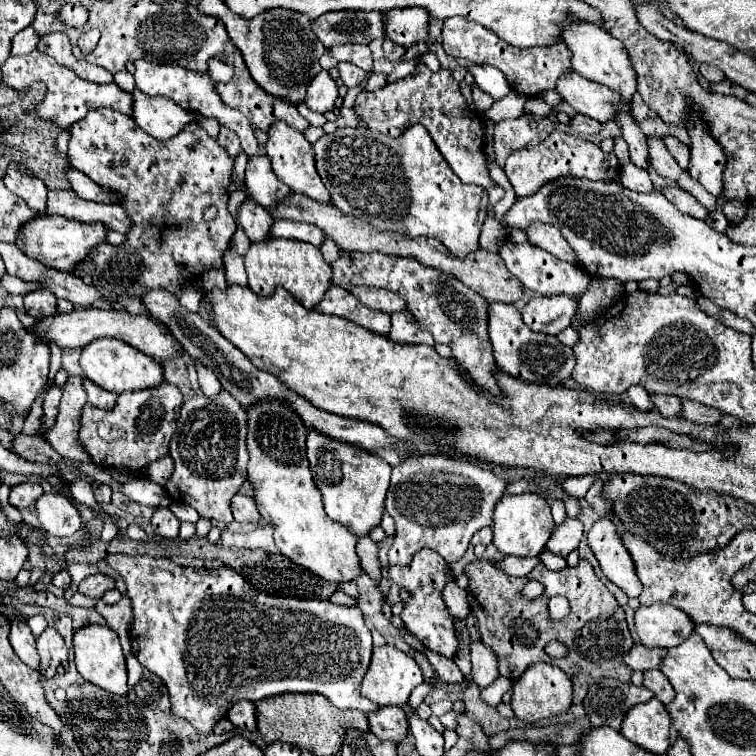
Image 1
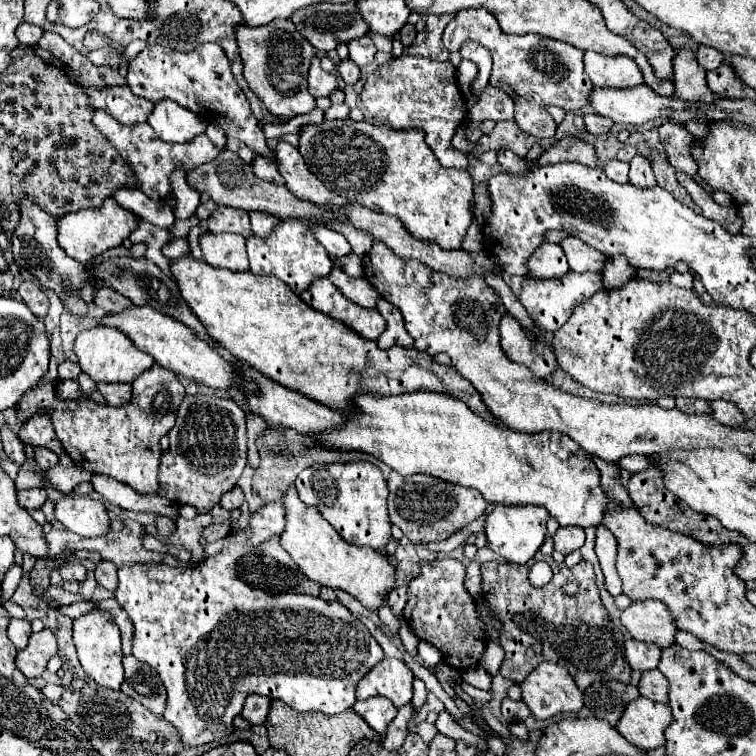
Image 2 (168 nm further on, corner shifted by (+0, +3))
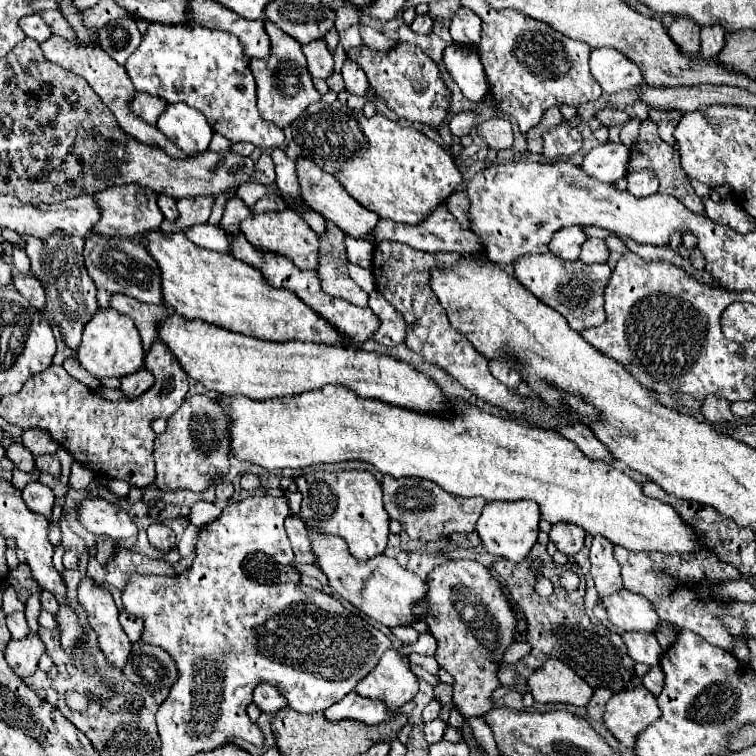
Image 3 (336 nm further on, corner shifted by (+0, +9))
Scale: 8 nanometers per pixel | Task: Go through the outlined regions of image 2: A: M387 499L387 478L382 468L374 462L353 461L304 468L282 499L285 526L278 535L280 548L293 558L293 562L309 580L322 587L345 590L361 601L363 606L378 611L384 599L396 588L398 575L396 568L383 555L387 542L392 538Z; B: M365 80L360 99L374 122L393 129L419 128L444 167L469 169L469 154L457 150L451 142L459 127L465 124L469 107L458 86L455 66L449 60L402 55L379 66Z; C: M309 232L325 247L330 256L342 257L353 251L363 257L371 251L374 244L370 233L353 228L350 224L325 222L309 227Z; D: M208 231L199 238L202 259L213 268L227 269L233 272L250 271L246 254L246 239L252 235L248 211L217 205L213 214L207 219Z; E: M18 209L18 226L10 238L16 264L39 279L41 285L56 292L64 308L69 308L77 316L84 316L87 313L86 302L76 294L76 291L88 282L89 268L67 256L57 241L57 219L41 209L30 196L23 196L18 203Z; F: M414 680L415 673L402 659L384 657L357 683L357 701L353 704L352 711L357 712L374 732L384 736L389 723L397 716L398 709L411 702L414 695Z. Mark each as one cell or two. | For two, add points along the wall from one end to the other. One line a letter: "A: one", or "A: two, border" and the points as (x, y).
A: two, border (294, 485), (298, 497), (315, 506), (345, 539), (382, 552)
B: one
C: two, border (324, 223), (332, 230), (338, 231), (346, 239), (352, 250)
D: two, border (207, 232), (234, 232), (245, 239)
E: one
F: two, border (357, 701), (375, 695), (382, 695), (398, 708)

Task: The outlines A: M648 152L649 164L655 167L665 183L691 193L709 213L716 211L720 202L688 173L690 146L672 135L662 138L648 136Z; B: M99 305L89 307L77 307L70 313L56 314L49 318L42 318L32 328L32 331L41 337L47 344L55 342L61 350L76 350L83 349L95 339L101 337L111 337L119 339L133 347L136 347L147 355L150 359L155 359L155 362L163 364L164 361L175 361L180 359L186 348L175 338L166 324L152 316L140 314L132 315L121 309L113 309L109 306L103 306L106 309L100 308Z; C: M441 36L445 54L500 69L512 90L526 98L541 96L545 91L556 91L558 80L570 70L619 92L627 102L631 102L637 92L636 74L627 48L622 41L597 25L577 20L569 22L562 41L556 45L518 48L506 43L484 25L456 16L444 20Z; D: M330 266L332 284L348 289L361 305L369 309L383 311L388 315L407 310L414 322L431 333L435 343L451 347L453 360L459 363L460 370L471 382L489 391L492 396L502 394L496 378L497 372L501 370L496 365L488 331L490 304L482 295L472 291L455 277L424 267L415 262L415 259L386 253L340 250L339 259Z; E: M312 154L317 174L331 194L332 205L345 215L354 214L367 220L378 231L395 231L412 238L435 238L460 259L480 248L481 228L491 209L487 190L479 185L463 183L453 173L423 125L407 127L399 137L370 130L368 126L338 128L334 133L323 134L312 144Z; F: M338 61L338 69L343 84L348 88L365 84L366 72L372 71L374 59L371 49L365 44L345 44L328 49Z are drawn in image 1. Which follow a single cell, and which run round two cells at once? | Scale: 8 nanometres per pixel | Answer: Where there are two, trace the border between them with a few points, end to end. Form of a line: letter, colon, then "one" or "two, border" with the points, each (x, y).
A: two, border (662, 138), (668, 152), (687, 170)
B: one
C: two, border (562, 39), (570, 51), (570, 65), (572, 69)
D: two, border (348, 289), (353, 284), (357, 284), (390, 290), (403, 299), (406, 309)
E: one
F: two, border (338, 62), (352, 62), (365, 72)

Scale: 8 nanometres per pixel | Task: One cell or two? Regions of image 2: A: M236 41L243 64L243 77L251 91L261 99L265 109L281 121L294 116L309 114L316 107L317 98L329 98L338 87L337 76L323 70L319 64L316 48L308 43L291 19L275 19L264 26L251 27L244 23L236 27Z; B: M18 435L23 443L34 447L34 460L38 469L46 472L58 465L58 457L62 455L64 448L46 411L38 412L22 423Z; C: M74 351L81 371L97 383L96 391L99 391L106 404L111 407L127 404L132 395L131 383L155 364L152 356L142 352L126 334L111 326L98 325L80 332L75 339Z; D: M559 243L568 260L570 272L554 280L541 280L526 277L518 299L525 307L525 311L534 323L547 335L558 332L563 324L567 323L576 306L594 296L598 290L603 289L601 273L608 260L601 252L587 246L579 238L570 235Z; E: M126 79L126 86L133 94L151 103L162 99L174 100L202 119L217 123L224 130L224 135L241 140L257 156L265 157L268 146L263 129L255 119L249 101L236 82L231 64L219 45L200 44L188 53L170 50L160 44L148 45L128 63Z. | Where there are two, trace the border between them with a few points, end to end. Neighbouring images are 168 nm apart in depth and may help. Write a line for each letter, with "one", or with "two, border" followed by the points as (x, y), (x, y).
A: two, border (314, 56), (310, 60), (308, 67), (307, 90), (315, 99)
B: two, border (34, 447), (45, 446), (58, 456)
C: two, border (97, 383), (126, 382), (130, 384)
D: two, border (570, 271), (574, 270), (579, 273), (596, 271), (599, 273)
E: one

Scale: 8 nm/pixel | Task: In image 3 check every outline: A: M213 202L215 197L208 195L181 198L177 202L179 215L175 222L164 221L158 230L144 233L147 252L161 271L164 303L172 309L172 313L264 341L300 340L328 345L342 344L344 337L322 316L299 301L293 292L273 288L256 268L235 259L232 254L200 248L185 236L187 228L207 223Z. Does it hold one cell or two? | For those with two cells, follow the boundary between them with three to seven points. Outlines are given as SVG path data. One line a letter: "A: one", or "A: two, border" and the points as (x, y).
A: two, border (158, 230), (160, 229), (163, 232), (183, 231)

